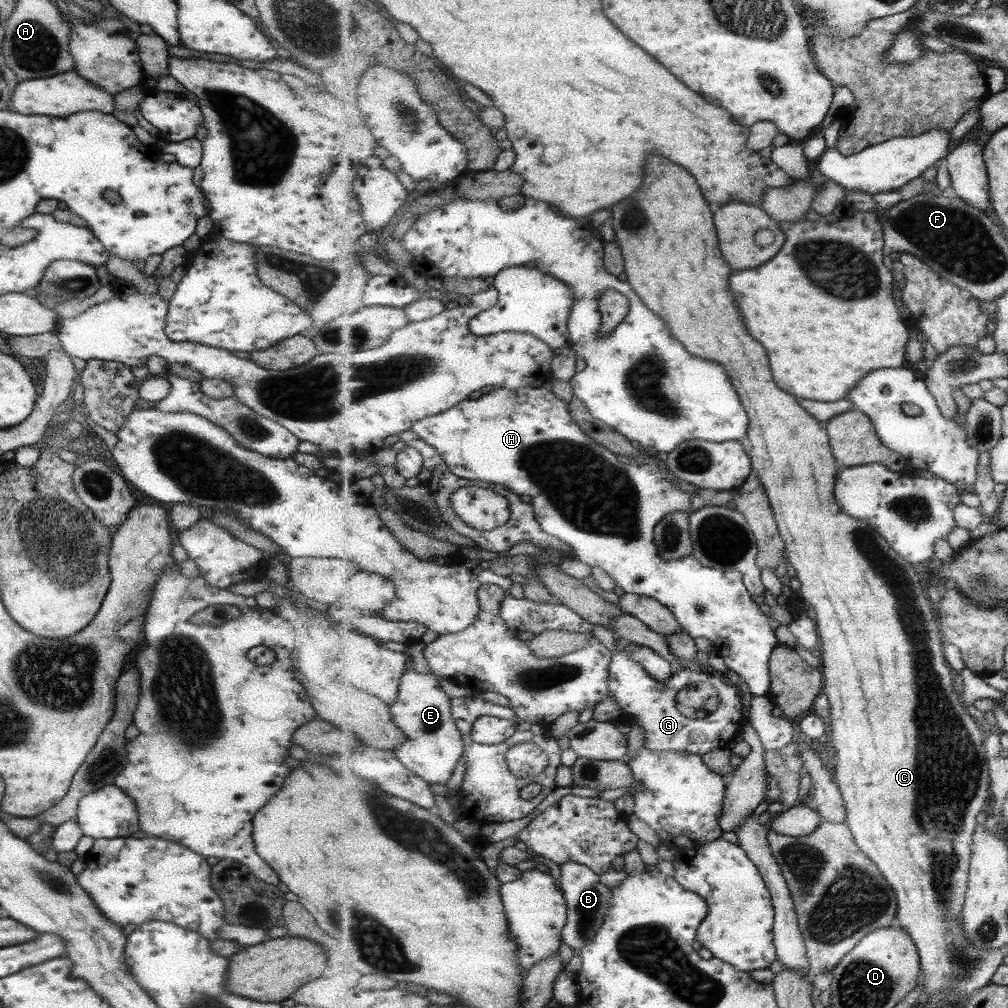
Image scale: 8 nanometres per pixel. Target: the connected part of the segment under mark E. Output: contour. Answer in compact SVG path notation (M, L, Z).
M409 669L401 679L398 699L390 706L395 724L408 736L408 741L397 747L396 757L415 774L433 784L447 784L455 772L455 764L466 752L452 714L452 698L443 690L440 679L433 673L417 673Z

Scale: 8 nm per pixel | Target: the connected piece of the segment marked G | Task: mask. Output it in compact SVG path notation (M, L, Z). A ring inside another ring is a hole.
M615 651L610 664L609 695L643 729L643 747L655 752L675 751L703 756L718 748L728 748L729 742L743 728L741 693L723 675L676 667L668 682L659 682L629 653Z

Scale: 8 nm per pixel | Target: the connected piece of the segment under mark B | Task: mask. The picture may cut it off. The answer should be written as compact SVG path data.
M565 862L560 866L560 873L560 886L566 896L568 908L567 924L564 926L562 937L564 944L581 950L588 942L594 940L597 931L605 921L605 915L611 911L614 892L611 887L601 882L599 874L582 863Z

